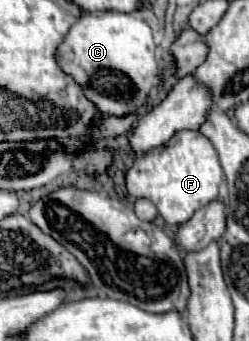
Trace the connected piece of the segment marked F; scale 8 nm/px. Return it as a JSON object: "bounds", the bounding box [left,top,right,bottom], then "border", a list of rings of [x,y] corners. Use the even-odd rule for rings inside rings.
{"bounds":[126,130,222,226],"border":[[[180,130],[164,146],[138,156],[126,172],[128,194],[134,198],[148,198],[158,208],[158,214],[168,224],[176,226],[188,222],[198,208],[218,198],[220,182],[222,166],[216,148],[204,134],[192,130]]]}

